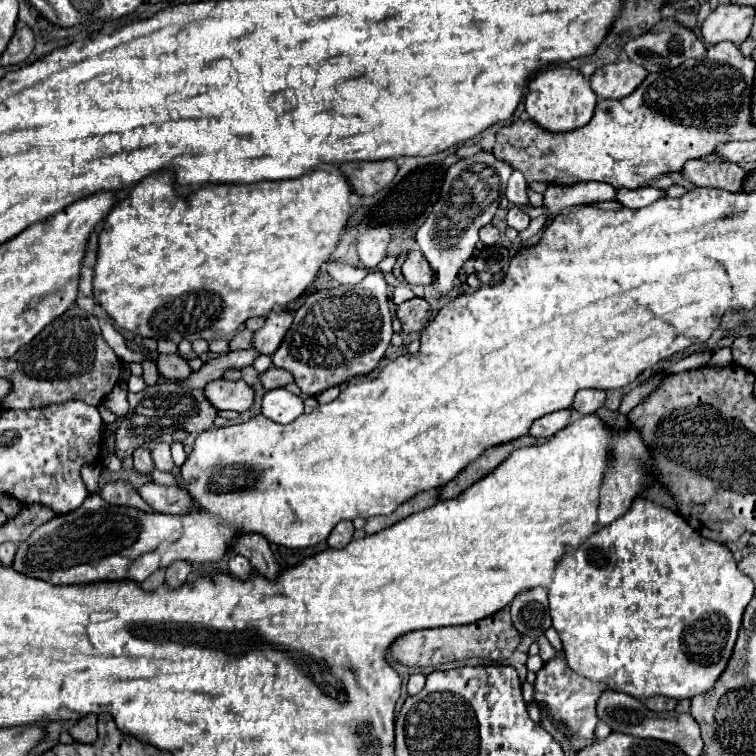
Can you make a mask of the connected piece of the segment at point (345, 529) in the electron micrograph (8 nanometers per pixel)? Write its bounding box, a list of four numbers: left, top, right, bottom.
[328,522,354,548]

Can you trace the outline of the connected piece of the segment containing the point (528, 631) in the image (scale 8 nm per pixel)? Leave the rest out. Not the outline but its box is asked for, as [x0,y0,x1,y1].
[510,588,552,638]

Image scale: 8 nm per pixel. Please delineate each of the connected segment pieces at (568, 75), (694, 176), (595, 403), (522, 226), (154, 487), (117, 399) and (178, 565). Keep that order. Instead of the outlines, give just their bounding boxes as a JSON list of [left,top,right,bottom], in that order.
[[524,66,598,132],[680,160,746,192],[572,390,606,414],[506,206,530,232],[138,482,192,514],[104,384,128,416],[164,562,192,590]]

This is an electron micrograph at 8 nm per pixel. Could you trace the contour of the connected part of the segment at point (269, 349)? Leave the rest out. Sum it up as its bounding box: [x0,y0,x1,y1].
[252,310,292,356]

